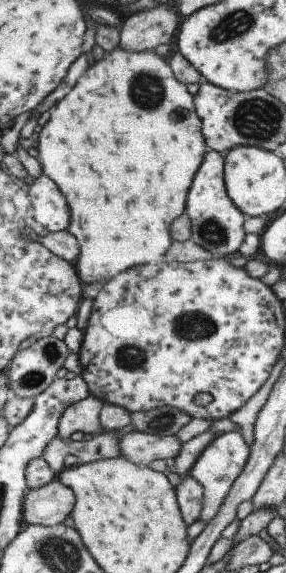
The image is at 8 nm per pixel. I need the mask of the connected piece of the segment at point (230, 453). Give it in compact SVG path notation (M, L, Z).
M238 430L217 434L208 444L206 444L202 452L198 454L198 458L194 460L194 464L192 464L189 474L196 482L200 482L204 496L204 504L200 506L200 518L197 518L197 520L206 524L214 518L214 514L216 514L216 510L220 508L224 496L228 494L228 490L230 490L232 483L238 478L238 474L242 472L242 468L244 468L244 464L246 464L249 454L250 447L244 442Z

